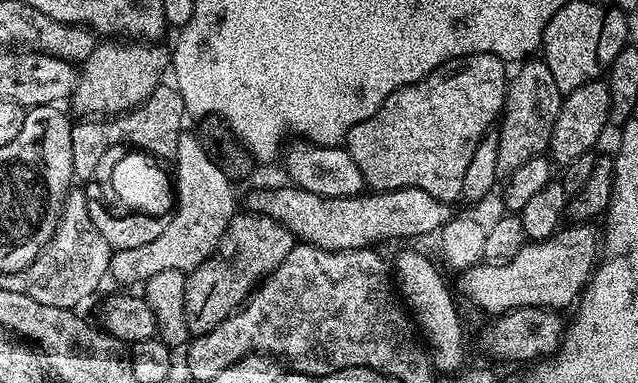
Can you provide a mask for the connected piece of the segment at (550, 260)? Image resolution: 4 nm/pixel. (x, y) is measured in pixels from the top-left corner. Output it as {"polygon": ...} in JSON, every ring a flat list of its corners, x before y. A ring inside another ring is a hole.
{"polygon":[[575,223,564,225,542,241,528,241,517,253,517,257,509,263,474,263,466,268,459,279,459,287,463,295,475,307,488,311,494,317,511,311,515,307,550,307,552,309,570,308,583,294,596,266,601,258,601,231,591,223]]}

